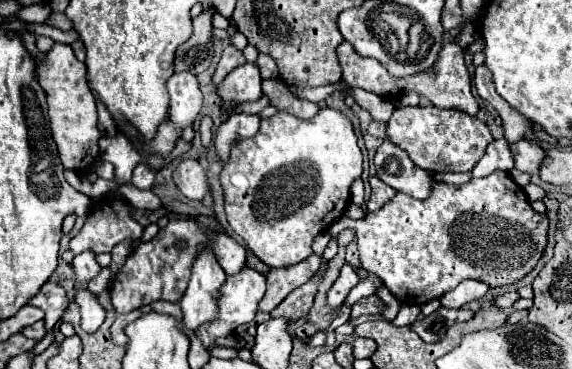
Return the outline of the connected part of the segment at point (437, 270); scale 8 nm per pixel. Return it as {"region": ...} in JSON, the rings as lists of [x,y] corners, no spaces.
{"region":[[[494,171],[482,179],[472,177],[464,185],[434,181],[428,199],[414,199],[406,193],[396,193],[378,211],[368,211],[364,219],[354,220],[342,215],[328,232],[336,238],[349,227],[356,231],[362,267],[368,273],[374,273],[398,301],[424,305],[448,293],[466,279],[478,279],[490,287],[502,287],[520,281],[534,269],[544,253],[548,219],[530,207],[524,189],[518,187],[506,171]]]}

